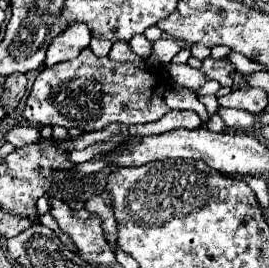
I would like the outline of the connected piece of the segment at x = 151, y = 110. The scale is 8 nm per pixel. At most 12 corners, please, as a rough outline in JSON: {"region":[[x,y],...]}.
{"region":[[95,57],[45,67],[29,123],[99,131],[169,111],[167,75]]}

